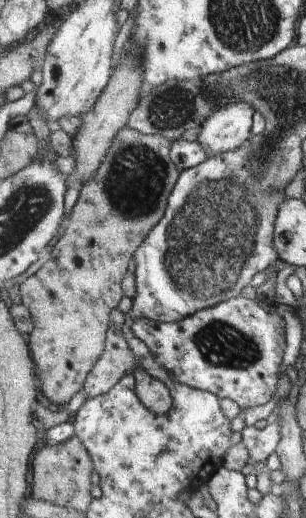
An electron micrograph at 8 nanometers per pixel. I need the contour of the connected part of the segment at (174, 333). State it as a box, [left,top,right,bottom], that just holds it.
[133,296,286,411]

